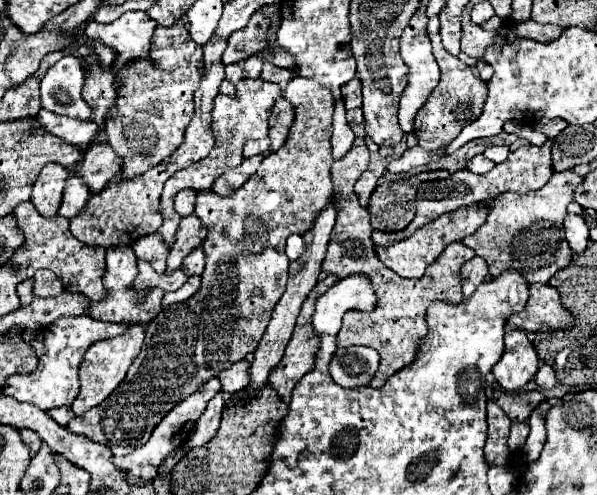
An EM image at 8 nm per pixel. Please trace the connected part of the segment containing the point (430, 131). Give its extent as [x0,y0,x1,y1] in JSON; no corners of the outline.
[388,17,486,173]

